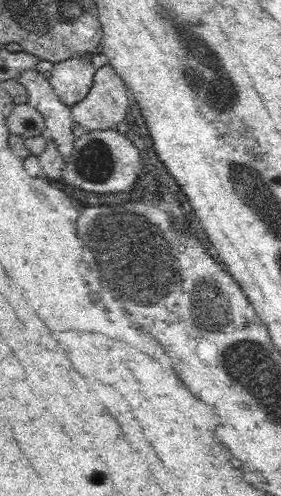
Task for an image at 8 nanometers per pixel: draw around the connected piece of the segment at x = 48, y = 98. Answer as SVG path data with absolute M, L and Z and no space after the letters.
M35 68L24 70L17 79L27 89L27 104L42 113L47 135L56 144L65 161L72 153L75 140L71 107L60 101L49 80Z

